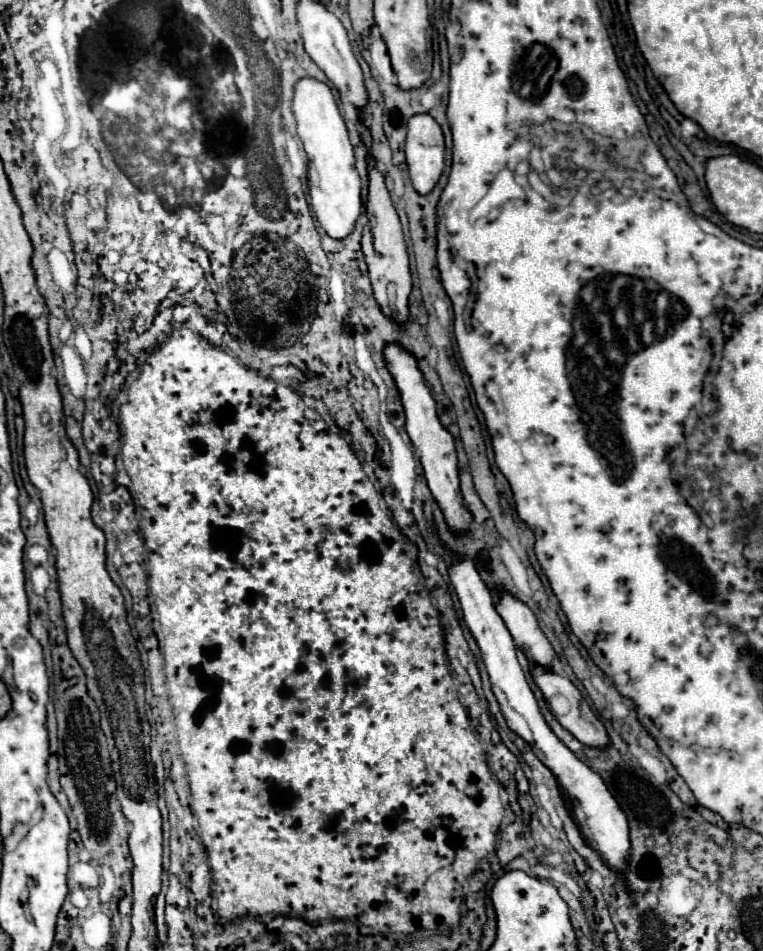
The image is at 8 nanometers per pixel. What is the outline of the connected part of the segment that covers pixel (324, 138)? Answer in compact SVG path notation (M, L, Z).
M302 77L294 85L292 111L298 123L298 137L304 143L308 155L308 185L310 185L310 207L314 209L320 225L334 239L344 239L352 233L354 223L360 215L360 177L354 167L352 143L340 109L334 101L330 87L314 77Z

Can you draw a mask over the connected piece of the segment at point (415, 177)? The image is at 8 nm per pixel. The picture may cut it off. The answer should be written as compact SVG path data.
M414 115L408 121L406 163L412 187L426 195L444 171L444 135L438 121L428 115Z

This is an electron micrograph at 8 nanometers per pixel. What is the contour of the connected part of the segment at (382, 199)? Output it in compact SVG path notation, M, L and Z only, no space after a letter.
M372 155L366 157L368 165L368 197L366 197L366 217L368 223L364 225L362 231L362 253L370 271L370 281L374 289L374 297L390 319L396 323L404 323L408 319L408 295L412 289L412 277L408 269L408 253L406 253L406 243L400 227L400 219L396 215L396 209L392 205L390 193L384 185L384 177L376 167L376 159Z

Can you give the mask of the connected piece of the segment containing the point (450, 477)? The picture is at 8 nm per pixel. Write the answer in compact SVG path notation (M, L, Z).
M388 343L384 347L384 361L386 361L386 367L388 367L398 391L400 391L400 399L402 399L402 405L406 411L406 431L412 439L412 445L416 447L416 451L420 455L428 487L430 487L432 495L436 497L436 501L440 503L446 523L454 531L462 533L470 527L472 515L464 507L460 487L458 487L458 459L456 459L454 437L448 433L448 429L438 419L436 401L430 395L430 389L426 385L426 379L424 379L420 367L418 367L416 357L410 351L406 351L400 343Z

